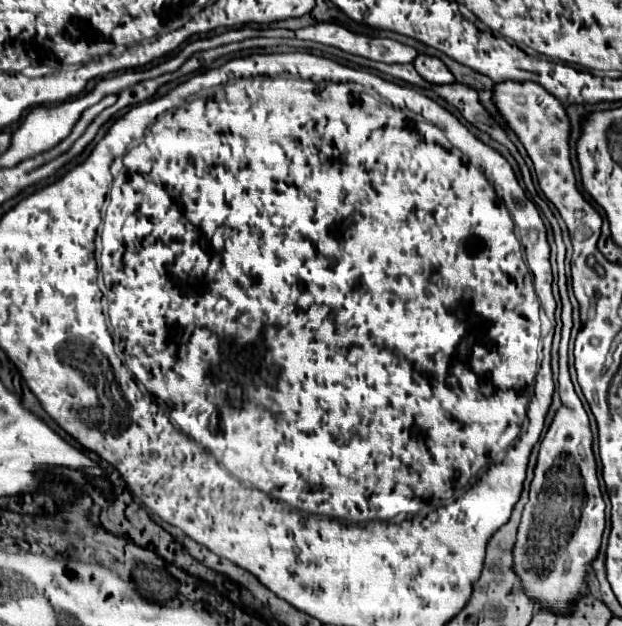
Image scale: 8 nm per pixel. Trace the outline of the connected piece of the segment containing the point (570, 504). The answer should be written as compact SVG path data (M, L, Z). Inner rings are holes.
M311 44L311 48L321 50L325 54L343 58L353 64L359 66L367 66L367 68L375 68L383 74L389 74L393 78L405 80L409 84L421 86L421 88L433 88L437 96L441 96L443 100L447 100L451 106L455 106L461 116L473 124L475 128L483 130L491 135L491 138L507 147L509 152L513 154L514 159L518 162L521 175L526 186L526 190L531 194L533 202L542 209L543 215L547 218L553 230L555 243L557 245L557 266L558 266L558 286L562 303L561 320L563 323L561 331L561 346L559 346L559 394L561 394L561 402L563 406L557 410L547 434L543 436L539 448L539 460L535 466L535 478L530 484L529 501L525 504L521 522L519 522L519 532L517 532L517 542L513 548L513 558L515 558L515 574L519 576L519 580L523 582L523 590L527 592L527 596L531 596L535 600L535 604L539 604L539 608L567 608L567 604L571 604L571 600L575 600L575 596L579 596L579 592L585 592L587 588L587 574L591 568L591 562L597 558L599 554L599 546L601 546L601 534L605 528L605 502L599 490L599 482L597 482L597 468L595 468L595 458L593 458L593 450L591 450L591 426L589 426L589 418L587 412L579 400L579 396L573 390L573 384L569 380L569 368L567 368L567 342L569 342L571 330L573 327L572 305L567 291L567 277L565 272L565 255L566 247L562 238L562 231L559 223L546 200L541 198L532 181L531 173L526 165L523 157L518 152L515 145L508 139L504 131L497 126L497 122L485 112L485 108L479 104L479 96L473 88L453 82L453 84L429 84L427 80L423 80L413 64L383 64L383 62L373 62L361 56L351 56L345 54L341 50L329 48L329 46L321 46L321 44ZM537 534L545 536L549 534L549 546L545 546L543 538L537 538Z

